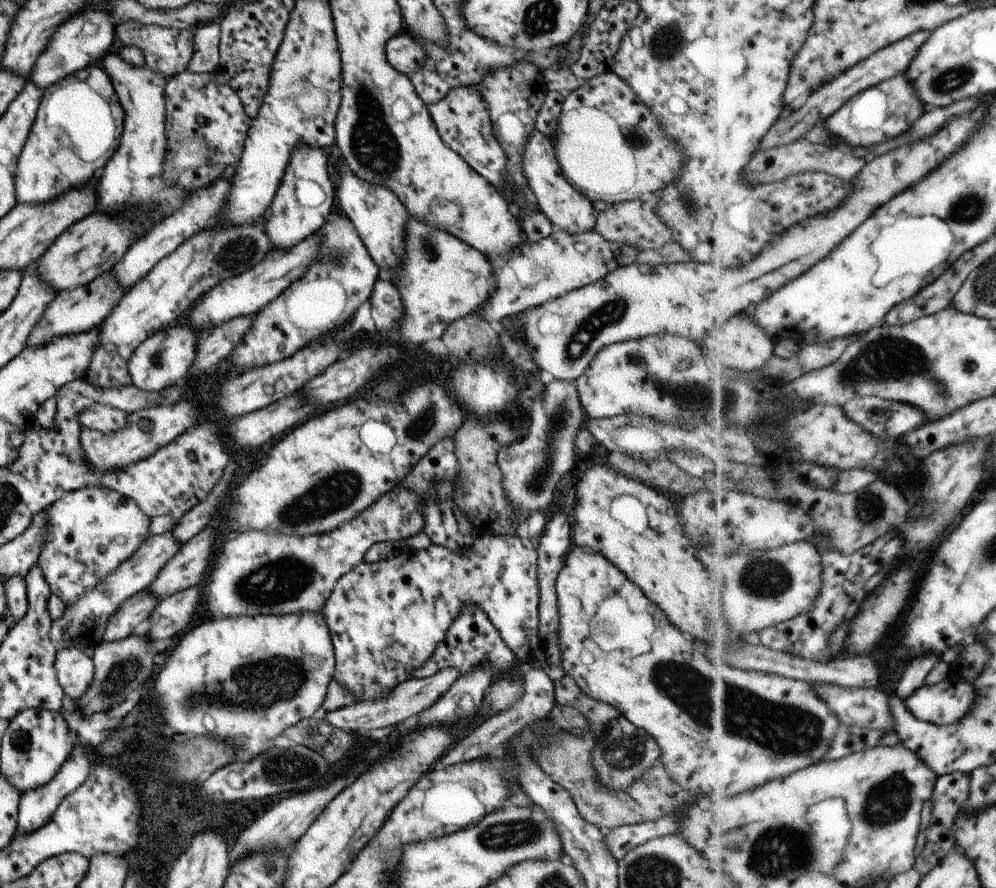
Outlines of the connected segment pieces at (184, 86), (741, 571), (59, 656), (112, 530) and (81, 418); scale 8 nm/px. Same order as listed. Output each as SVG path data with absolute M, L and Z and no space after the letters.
M184 71L171 77L164 88L166 100L166 158L164 158L164 176L172 184L180 186L182 190L196 190L210 186L214 181L221 179L228 166L236 166L244 150L246 134L252 126L252 118L244 112L242 100L230 84L217 72L191 73Z
M798 542L794 546L784 546L776 550L754 550L750 554L736 554L736 556L726 556L726 558L712 558L708 552L710 548L696 548L698 560L706 566L710 576L714 576L714 581L722 581L722 576L726 576L728 582L728 620L734 622L734 630L748 634L748 632L760 632L768 626L780 624L792 620L796 616L808 612L814 604L814 600L822 592L822 582L824 582L825 571L822 570L822 554L818 552L818 546L814 542Z
M70 647L57 651L54 670L64 693L79 698L88 692L94 680L94 662L80 649Z
M101 486L68 492L48 506L46 514L46 542L37 564L42 568L49 591L59 597L66 608L130 560L150 536L150 518L136 502Z
M92 404L84 412L78 414L78 422L84 428L90 428L104 432L104 434L114 434L116 430L126 426L126 411L114 408L105 404Z

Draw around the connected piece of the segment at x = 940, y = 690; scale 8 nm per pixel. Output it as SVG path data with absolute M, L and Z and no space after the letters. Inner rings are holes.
M949 679L936 685L924 685L920 690L914 692L906 700L908 708L920 719L938 726L956 724L968 716L968 712L974 707L974 702L978 698L978 692L970 679L962 682L953 682Z

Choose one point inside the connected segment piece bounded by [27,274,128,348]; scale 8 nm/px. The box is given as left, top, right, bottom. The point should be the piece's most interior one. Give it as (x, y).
(78, 310)

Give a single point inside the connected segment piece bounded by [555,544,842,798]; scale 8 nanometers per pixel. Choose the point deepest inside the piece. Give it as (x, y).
(730, 730)

